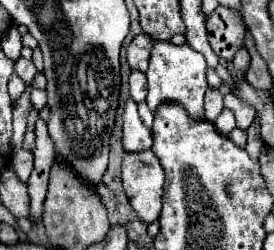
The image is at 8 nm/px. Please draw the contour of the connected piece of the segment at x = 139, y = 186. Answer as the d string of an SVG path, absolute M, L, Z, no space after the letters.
M151 149L143 153L125 153L121 181L139 219L153 223L161 211L161 195L165 185L165 173L155 153Z

